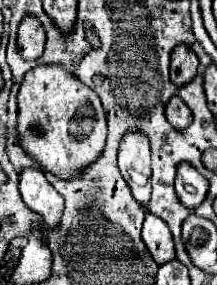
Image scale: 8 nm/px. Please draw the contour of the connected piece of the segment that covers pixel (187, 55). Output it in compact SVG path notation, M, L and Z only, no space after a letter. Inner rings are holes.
M178 46L170 60L170 80L176 88L186 86L198 74L198 58L188 46Z

